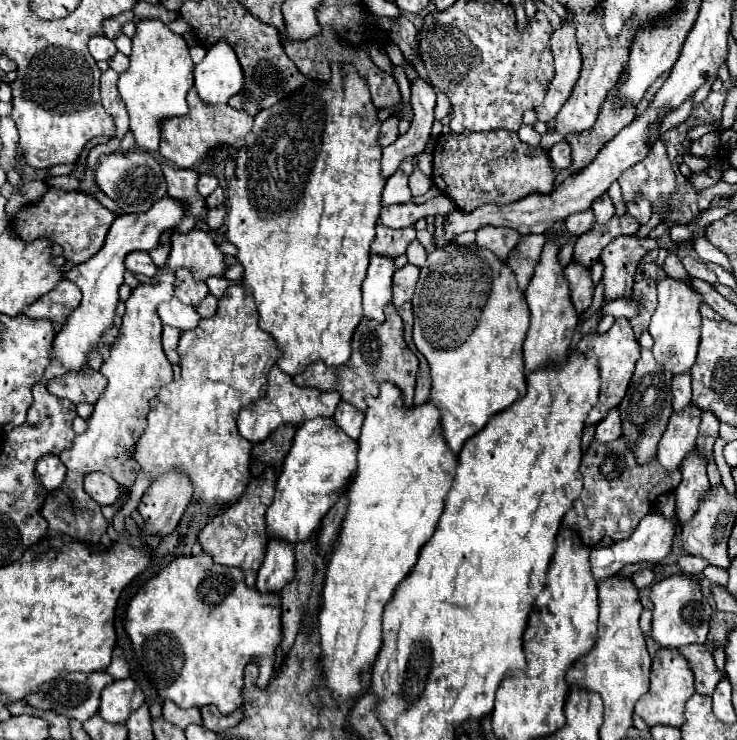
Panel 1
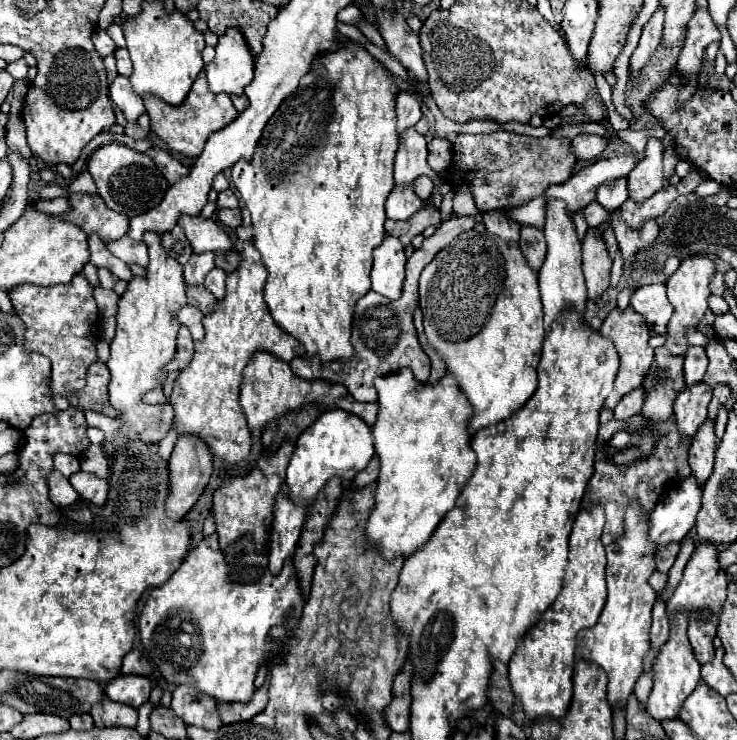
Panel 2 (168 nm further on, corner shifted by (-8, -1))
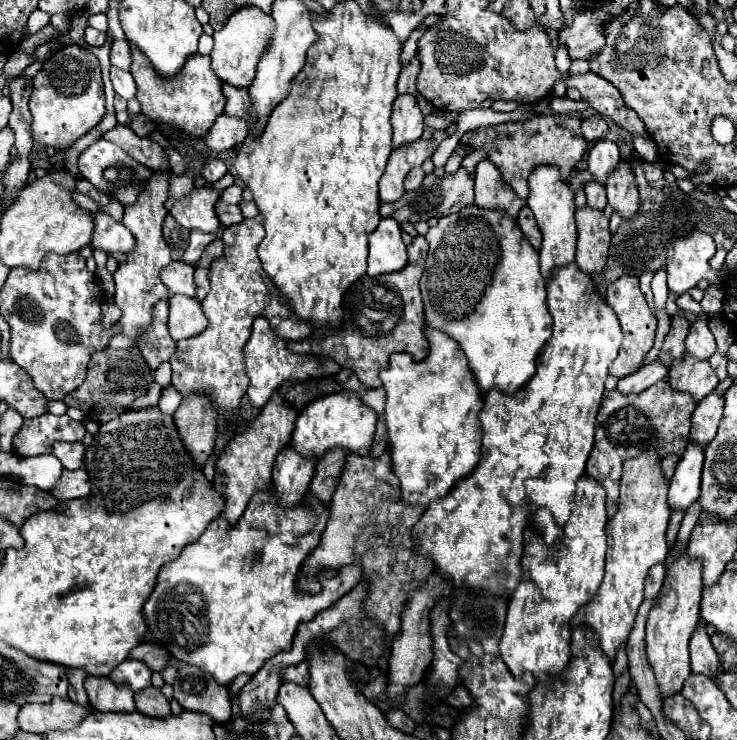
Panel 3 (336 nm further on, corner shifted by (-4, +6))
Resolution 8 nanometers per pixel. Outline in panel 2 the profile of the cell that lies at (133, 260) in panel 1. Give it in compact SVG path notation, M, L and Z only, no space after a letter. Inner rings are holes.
M124 235L122 239L108 241L106 247L114 257L124 261L126 265L132 265L132 263L142 265L142 267L148 265L148 249L146 249L146 245L142 241L134 241L128 235Z

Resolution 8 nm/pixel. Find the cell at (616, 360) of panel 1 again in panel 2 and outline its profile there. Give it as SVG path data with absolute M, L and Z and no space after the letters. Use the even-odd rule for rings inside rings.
M618 307L612 309L610 315L604 319L600 333L612 337L614 343L616 343L616 349L618 349L618 353L620 353L620 371L618 371L616 381L614 381L614 395L610 395L610 397L606 399L606 403L604 403L604 407L614 409L616 403L618 403L626 393L630 393L632 389L636 389L636 387L642 385L642 381L644 381L644 377L646 377L646 373L648 373L652 361L654 361L654 349L648 345L650 329L648 329L644 317L642 317L640 313L636 313L632 307L624 309L624 311L618 309Z

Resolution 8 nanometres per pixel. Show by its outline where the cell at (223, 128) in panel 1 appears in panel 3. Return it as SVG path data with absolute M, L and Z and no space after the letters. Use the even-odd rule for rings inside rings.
M132 46L132 54L130 72L138 84L136 100L142 104L142 114L154 122L172 126L190 138L202 138L226 106L226 98L222 96L222 82L210 68L210 56L194 54L192 58L188 58L178 78L164 82L158 78L150 62L144 58L144 54L140 54L136 46Z

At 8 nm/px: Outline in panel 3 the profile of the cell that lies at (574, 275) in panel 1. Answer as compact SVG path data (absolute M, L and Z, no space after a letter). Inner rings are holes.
M586 206L582 210L576 210L576 226L578 226L576 264L586 274L598 274L606 266L610 248L608 220L600 210L592 210Z

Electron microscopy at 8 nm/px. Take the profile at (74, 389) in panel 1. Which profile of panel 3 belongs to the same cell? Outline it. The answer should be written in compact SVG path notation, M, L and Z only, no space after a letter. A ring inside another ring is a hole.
M106 348L106 350L92 354L86 380L74 392L70 392L64 398L64 402L66 402L66 406L80 408L82 412L86 412L88 418L102 424L102 422L118 418L122 412L126 412L130 408L130 404L146 392L146 386L152 382L152 378L154 378L152 370L144 362L142 354L130 354L128 350Z

